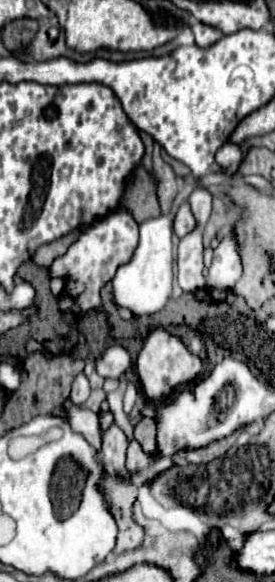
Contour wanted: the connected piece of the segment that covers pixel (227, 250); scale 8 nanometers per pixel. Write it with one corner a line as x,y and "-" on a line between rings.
231,231
215,247
207,285
215,287
215,289
231,289
231,287
235,287
241,273
243,273
243,267
241,267
241,257
239,257
239,249
237,249
237,239
235,239
235,233

